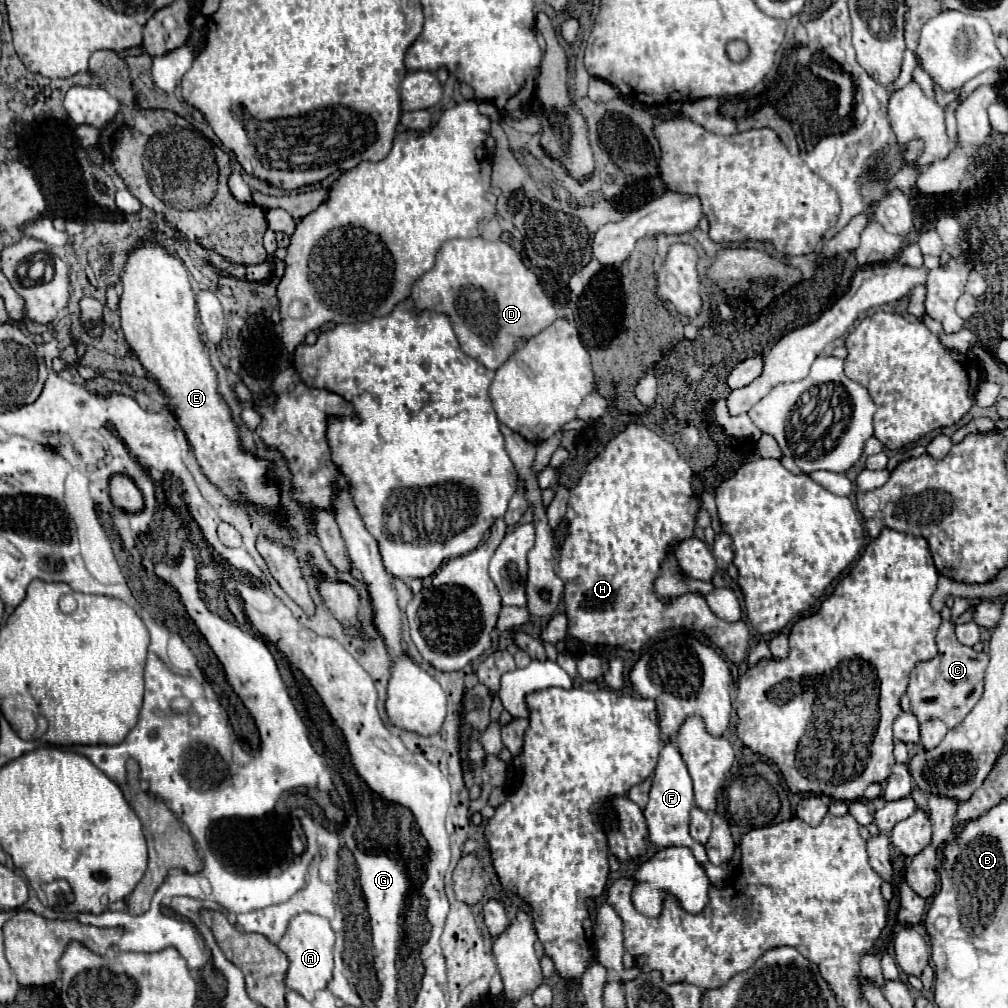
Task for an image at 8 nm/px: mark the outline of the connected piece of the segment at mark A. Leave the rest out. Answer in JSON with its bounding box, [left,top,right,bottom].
[278,914,334,1000]

